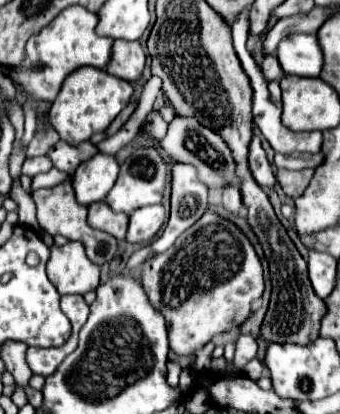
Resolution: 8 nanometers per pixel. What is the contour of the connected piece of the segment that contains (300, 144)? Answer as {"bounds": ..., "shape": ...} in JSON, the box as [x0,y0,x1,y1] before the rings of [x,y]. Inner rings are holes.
{"bounds":[238,49,322,155],"shape":[[[242,49],[238,53],[240,57],[240,63],[242,63],[242,69],[244,73],[248,75],[250,79],[250,85],[252,85],[252,91],[254,91],[254,107],[252,107],[252,113],[254,113],[254,123],[258,125],[258,129],[262,131],[262,135],[268,139],[268,143],[272,145],[272,149],[276,153],[284,153],[284,155],[292,155],[292,153],[318,153],[320,151],[320,145],[322,145],[322,133],[292,133],[288,127],[282,125],[280,121],[280,107],[276,107],[272,101],[270,101],[270,93],[268,93],[268,79],[264,77],[262,73],[262,67],[254,61],[254,57]]]}

